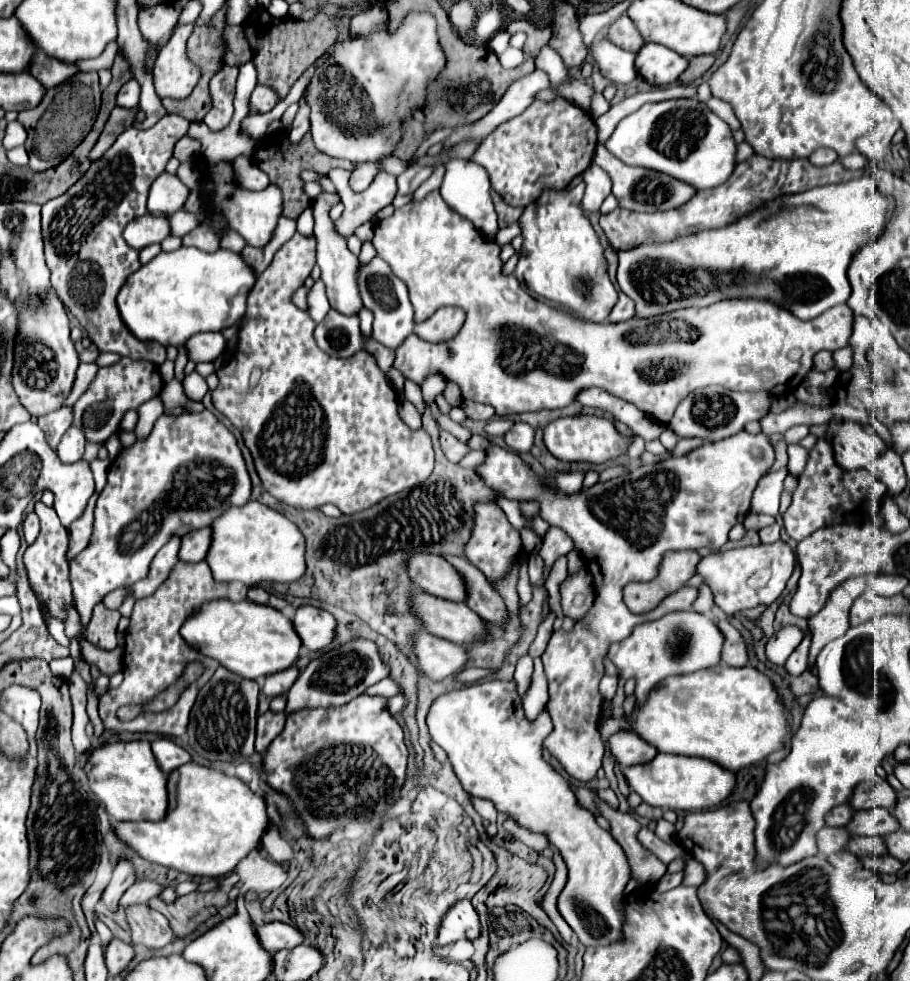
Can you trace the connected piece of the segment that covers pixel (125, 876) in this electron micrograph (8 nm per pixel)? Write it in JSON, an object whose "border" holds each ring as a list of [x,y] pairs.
{"border":[[[120,858],[120,862],[118,862],[116,868],[114,868],[112,880],[110,880],[110,884],[106,886],[106,890],[104,890],[104,894],[102,894],[102,902],[108,906],[110,912],[116,912],[120,896],[122,896],[136,880],[138,880],[138,876],[136,876],[136,870],[134,870],[132,862],[126,860],[126,858]]]}

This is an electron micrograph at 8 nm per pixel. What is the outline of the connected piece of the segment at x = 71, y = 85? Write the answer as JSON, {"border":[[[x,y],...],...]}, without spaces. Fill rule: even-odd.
{"border":[[[80,72],[74,78],[66,80],[64,84],[46,90],[46,96],[38,104],[38,108],[30,108],[18,114],[18,122],[28,132],[26,150],[30,156],[32,172],[44,172],[56,168],[88,136],[100,110],[100,94],[102,90],[98,86],[98,74]]]}

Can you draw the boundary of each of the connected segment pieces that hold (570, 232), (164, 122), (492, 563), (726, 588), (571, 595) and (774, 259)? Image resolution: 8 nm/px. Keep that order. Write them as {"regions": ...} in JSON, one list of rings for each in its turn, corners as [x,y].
{"regions":[[[[584,182],[572,190],[544,190],[536,202],[524,208],[518,220],[524,242],[518,252],[514,276],[530,292],[570,310],[572,316],[590,322],[606,322],[618,294],[606,270],[604,248],[590,218],[582,210],[585,190]]],[[[166,114],[156,122],[154,128],[140,130],[140,128],[128,128],[124,130],[116,142],[110,146],[110,150],[96,162],[90,164],[86,170],[84,178],[80,178],[74,186],[70,186],[64,194],[60,194],[54,200],[48,200],[42,206],[42,240],[44,240],[44,250],[46,250],[46,266],[50,268],[52,276],[50,282],[62,300],[64,306],[78,318],[80,326],[86,330],[88,338],[94,342],[94,346],[100,352],[116,352],[120,356],[128,356],[134,360],[150,360],[156,366],[160,366],[166,360],[166,350],[158,342],[138,342],[130,330],[126,330],[126,324],[122,322],[118,314],[118,306],[114,298],[118,296],[118,290],[126,282],[126,278],[140,268],[140,258],[138,250],[134,250],[124,238],[122,230],[126,228],[128,222],[134,218],[148,214],[146,208],[146,198],[148,198],[148,188],[152,180],[164,172],[168,160],[172,158],[174,144],[188,132],[190,122],[178,114]]],[[[478,504],[476,506],[476,526],[474,526],[472,536],[470,536],[468,544],[466,544],[466,558],[488,580],[496,580],[496,578],[502,578],[510,570],[512,560],[516,556],[520,556],[520,552],[522,552],[520,534],[518,534],[518,530],[512,528],[512,524],[508,522],[502,508],[494,506],[494,504]]],[[[782,540],[774,544],[760,544],[760,546],[744,546],[734,550],[716,550],[704,556],[698,562],[696,574],[702,576],[704,584],[710,586],[716,604],[726,614],[738,614],[746,608],[754,608],[758,604],[770,606],[786,588],[792,572],[796,568],[796,556],[790,546]]],[[[582,568],[576,576],[566,578],[560,584],[560,596],[562,596],[562,614],[572,618],[574,622],[580,622],[582,616],[590,610],[594,604],[594,578],[588,568]]],[[[864,176],[844,184],[830,184],[802,194],[782,196],[778,202],[778,212],[758,210],[718,230],[704,230],[662,244],[652,242],[630,250],[620,250],[618,286],[628,298],[636,302],[636,316],[648,318],[678,308],[706,308],[720,300],[756,298],[774,302],[800,320],[812,320],[838,304],[846,304],[852,294],[846,276],[848,264],[860,246],[880,236],[888,222],[890,200],[876,192],[872,178]]]]}

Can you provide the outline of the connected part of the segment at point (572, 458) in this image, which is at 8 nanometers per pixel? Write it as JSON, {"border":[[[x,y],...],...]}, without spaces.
{"border":[[[566,416],[566,418],[556,418],[544,428],[544,444],[546,448],[560,460],[564,462],[592,462],[592,464],[602,464],[610,458],[616,458],[618,454],[626,452],[628,444],[632,438],[624,438],[616,432],[614,424],[606,418],[598,416]]]}

